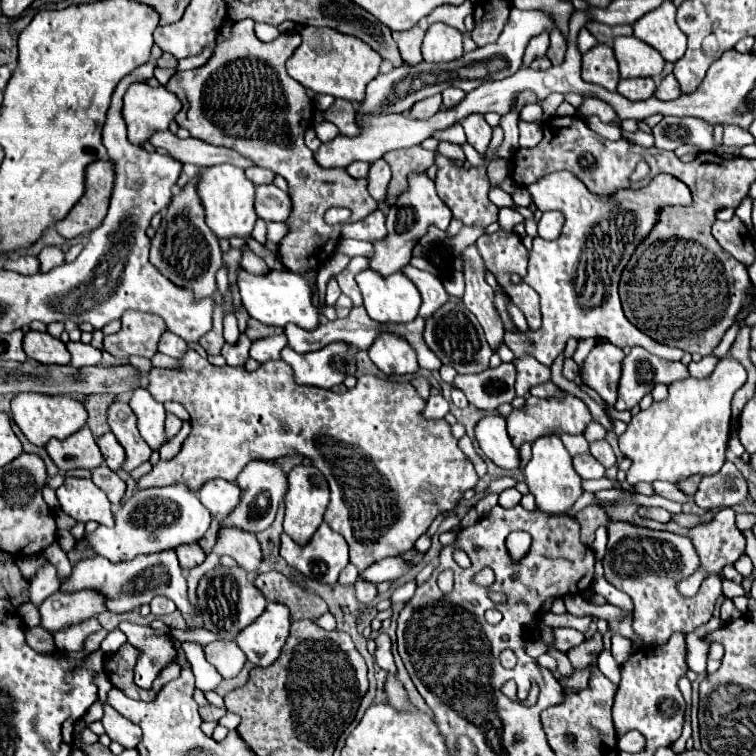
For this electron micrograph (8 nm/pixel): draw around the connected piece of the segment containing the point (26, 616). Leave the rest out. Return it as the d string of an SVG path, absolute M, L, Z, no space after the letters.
M31 602L22 604L18 609L18 613L22 616L24 623L28 627L37 627L40 625L39 611Z

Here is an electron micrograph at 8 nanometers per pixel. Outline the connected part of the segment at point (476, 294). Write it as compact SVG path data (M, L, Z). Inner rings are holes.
M468 246L460 254L464 262L464 278L466 278L466 294L462 298L464 306L478 318L484 328L486 342L492 352L496 352L504 340L504 324L494 306L494 290L484 280L484 264L480 262L480 254L476 246Z

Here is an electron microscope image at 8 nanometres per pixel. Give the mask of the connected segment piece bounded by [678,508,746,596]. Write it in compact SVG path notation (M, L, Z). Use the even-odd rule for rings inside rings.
M722 508L722 510L714 516L712 522L700 524L700 526L696 526L696 528L690 528L690 534L688 534L688 536L692 538L692 542L694 542L694 546L696 546L696 552L698 552L698 556L700 556L700 570L698 570L694 576L690 576L690 578L686 578L686 580L680 582L678 590L680 590L684 596L696 594L698 588L700 588L700 582L706 578L706 574L710 574L710 572L720 574L722 568L724 568L726 564L734 564L734 562L744 554L744 548L746 548L746 540L744 540L742 532L740 532L740 530L736 528L736 524L734 524L734 510L732 510L732 508Z

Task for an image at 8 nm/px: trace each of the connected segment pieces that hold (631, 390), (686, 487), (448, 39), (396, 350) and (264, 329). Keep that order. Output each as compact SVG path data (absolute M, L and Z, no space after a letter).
M632 348L632 352L624 358L618 402L614 408L632 410L648 392L652 392L656 384L670 386L672 382L684 380L688 376L688 368L682 362L668 362L648 354L646 350Z
M696 474L696 476L690 476L690 478L686 478L684 482L678 482L678 486L680 486L680 490L684 490L684 494L688 494L688 496L694 496L694 492L698 490L698 484L700 484L700 480L702 480L702 476L700 476L700 474Z
M442 22L426 30L422 42L422 56L426 62L452 62L462 56L462 34Z
M380 334L370 350L368 350L372 362L386 374L386 376L402 376L402 374L414 374L418 370L418 360L414 348L400 336L394 334Z
M254 318L248 320L248 328L246 328L246 336L250 340L260 340L264 336L272 336L272 334L282 334L282 328L276 328L276 326L266 326Z

